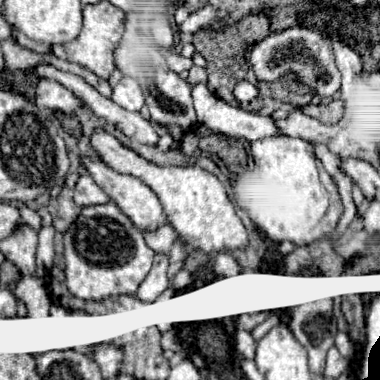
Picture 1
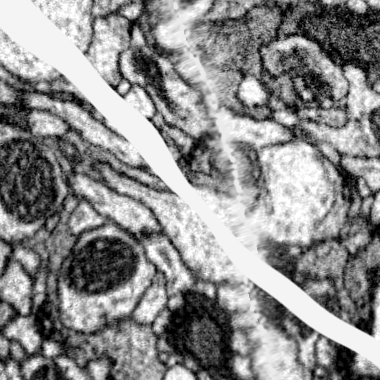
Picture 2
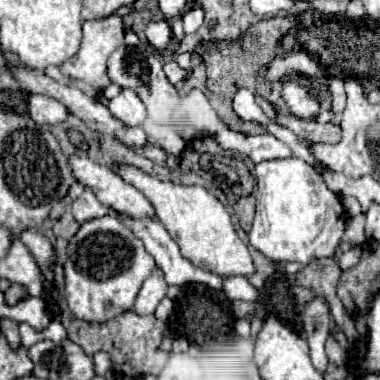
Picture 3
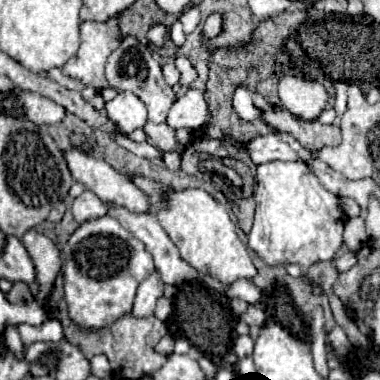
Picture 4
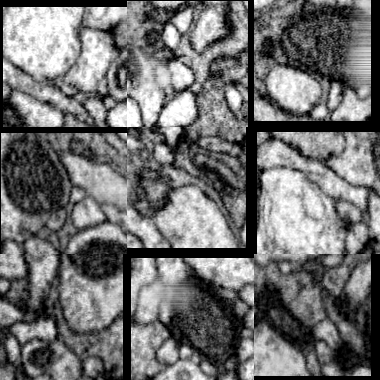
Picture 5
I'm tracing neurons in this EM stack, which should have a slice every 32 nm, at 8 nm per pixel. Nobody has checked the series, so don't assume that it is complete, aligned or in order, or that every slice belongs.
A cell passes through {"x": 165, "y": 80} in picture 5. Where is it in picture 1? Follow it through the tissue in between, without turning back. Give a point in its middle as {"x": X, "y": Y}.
{"x": 178, "y": 64}

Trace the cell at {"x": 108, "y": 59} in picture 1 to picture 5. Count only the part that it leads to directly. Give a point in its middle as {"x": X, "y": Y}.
{"x": 90, "y": 75}

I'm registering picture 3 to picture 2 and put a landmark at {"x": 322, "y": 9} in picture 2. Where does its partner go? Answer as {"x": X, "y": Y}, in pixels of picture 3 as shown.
{"x": 321, "y": 19}

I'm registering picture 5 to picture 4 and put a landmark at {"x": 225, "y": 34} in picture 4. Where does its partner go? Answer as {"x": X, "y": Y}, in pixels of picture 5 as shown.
{"x": 220, "y": 35}

